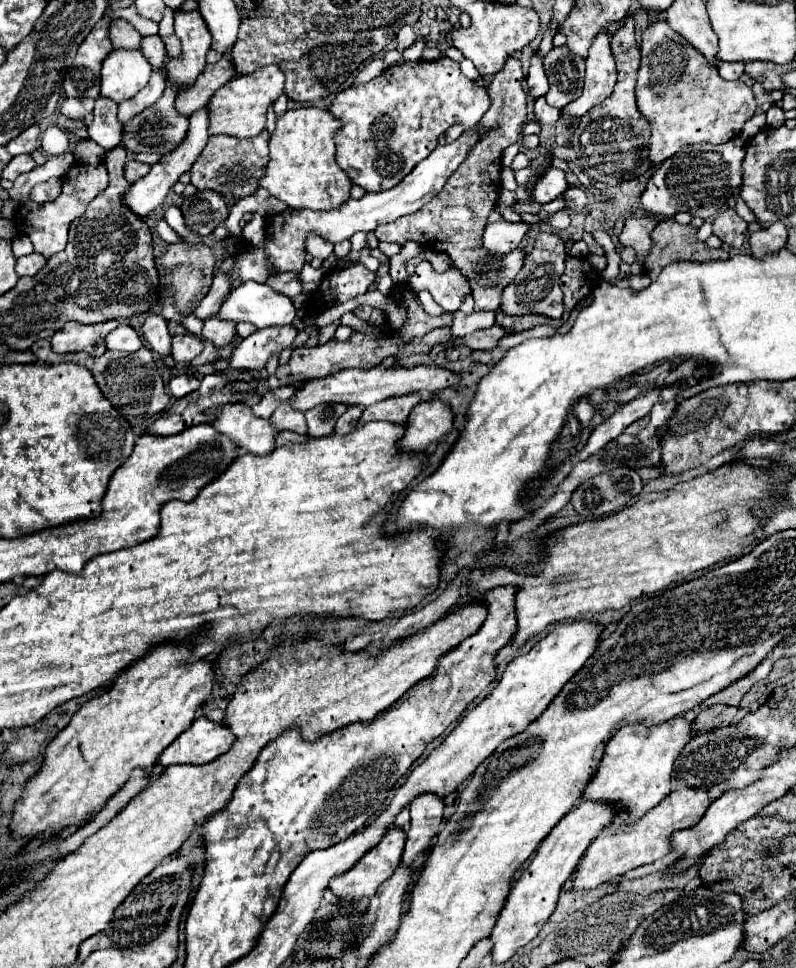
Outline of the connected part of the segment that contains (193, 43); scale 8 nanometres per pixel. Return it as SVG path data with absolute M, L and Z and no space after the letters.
M174 11L174 29L184 51L180 59L168 61L168 79L172 83L180 83L180 87L186 87L204 71L212 35L198 11Z

